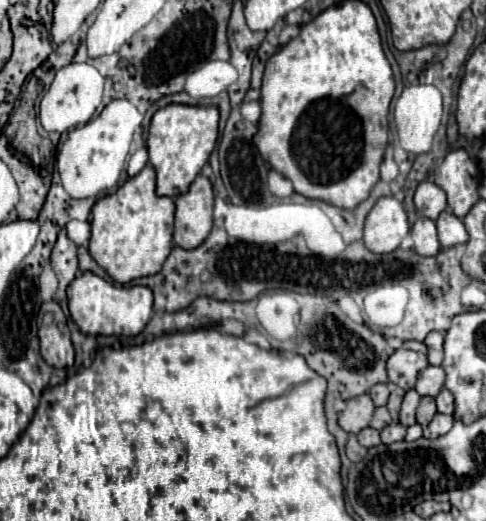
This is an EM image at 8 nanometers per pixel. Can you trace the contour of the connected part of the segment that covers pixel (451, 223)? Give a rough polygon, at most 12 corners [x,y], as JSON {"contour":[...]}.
{"contour":[[448,210],[436,220],[442,248],[468,242],[464,222]]}

